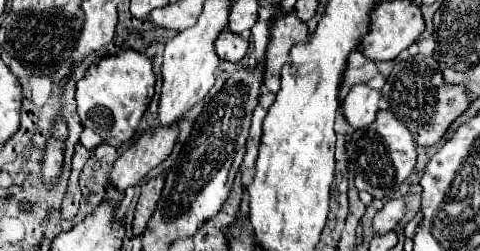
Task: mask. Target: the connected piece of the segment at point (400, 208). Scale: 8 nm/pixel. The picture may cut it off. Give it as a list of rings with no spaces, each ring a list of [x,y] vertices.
[[[392,199],[384,203],[384,207],[374,215],[374,231],[376,233],[388,233],[394,231],[400,221],[404,219],[406,213],[406,203],[404,199]]]

